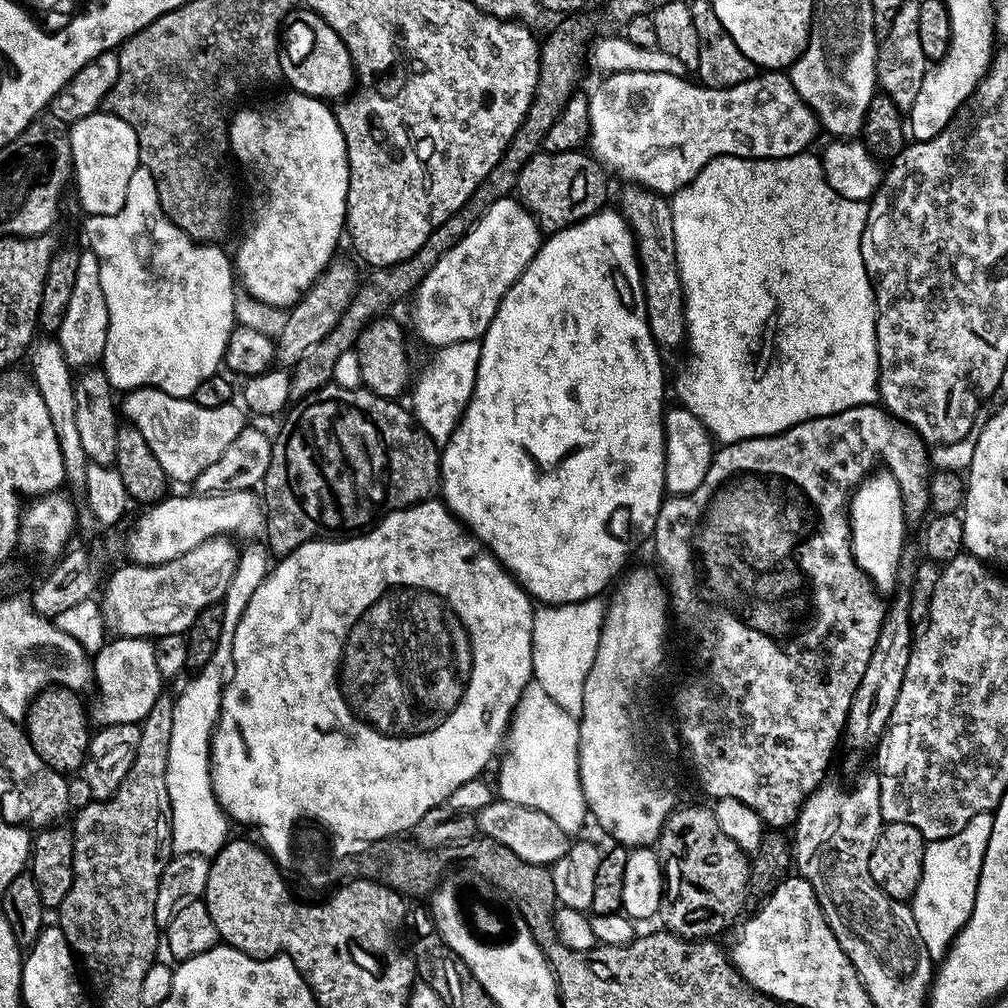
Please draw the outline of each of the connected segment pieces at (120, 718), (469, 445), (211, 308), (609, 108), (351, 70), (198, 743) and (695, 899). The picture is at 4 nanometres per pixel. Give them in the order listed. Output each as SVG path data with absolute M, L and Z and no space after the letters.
M120 636L109 639L92 660L95 691L100 691L96 705L91 705L90 716L97 725L140 724L154 710L162 691L162 677L155 657L156 646L142 636Z
M602 210L560 232L551 233L541 243L540 249L524 273L516 279L514 286L510 286L480 340L481 360L477 364L477 380L474 382L472 397L448 444L440 453L439 495L444 503L457 520L489 549L532 600L544 606L577 604L599 597L599 592L604 587L607 589L625 571L624 563L635 550L636 543L643 536L644 539L651 537L658 510L666 499L664 364L660 361L661 349L648 325L644 283L640 280L640 260L636 257L636 240L632 237L632 227L619 211L604 210L604 230L598 228L598 218L602 224Z
M142 166L136 168L130 177L130 186L126 186L126 202L122 202L122 210L118 210L118 214L85 215L83 219L84 236L88 239L87 247L96 255L100 263L102 294L106 294L106 310L110 314L110 326L106 334L106 350L102 361L106 378L112 383L113 389L119 390L121 393L130 392L133 388L157 388L171 396L195 397L198 386L202 386L202 382L206 382L206 378L217 375L221 371L226 342L236 324L238 288L234 283L234 264L229 253L227 256L219 248L221 246L219 243L197 242L191 240L182 230L178 230L178 226L174 226L174 222L170 222L170 218L166 218L166 214L158 202L158 190L154 186L154 178L150 174L150 170L146 170Z
M764 70L754 78L742 82L733 88L710 88L699 82L691 84L684 76L674 76L665 72L614 72L603 77L604 80L588 97L589 104L589 134L590 152L595 159L609 173L617 172L620 176L625 176L628 182L641 188L650 188L653 192L661 194L671 194L685 188L699 172L706 162L710 162L719 156L741 156L747 160L773 160L774 158L790 158L799 152L809 151L813 146L812 139L818 133L818 121L810 110L810 106L794 90L791 75L785 74L780 70Z
M300 6L289 15L282 29L282 51L280 54L280 74L286 81L287 87L294 92L313 96L316 100L325 102L340 102L353 91L357 83L356 67L352 65L352 55L346 50L342 38L319 16L307 6Z
M221 646L210 654L210 662L175 697L172 713L174 730L170 730L170 754L166 786L172 807L172 851L177 856L198 854L213 857L229 839L229 817L220 808L212 789L212 732L220 716L220 703L226 681L232 676L231 647Z
M692 804L689 808L677 807L666 818L666 822L660 831L660 839L658 841L658 851L660 859L664 865L664 901L660 904L658 913L659 919L664 919L663 927L667 931L673 932L676 936L682 936L685 940L706 940L709 938L719 937L719 932L724 932L736 919L741 919L740 911L744 908L744 903L749 903L750 897L748 894L748 866L750 863L749 853L743 852L738 846L738 842L734 842L734 838L722 832L722 826L718 826L718 818L715 811L711 807L699 808L698 805Z

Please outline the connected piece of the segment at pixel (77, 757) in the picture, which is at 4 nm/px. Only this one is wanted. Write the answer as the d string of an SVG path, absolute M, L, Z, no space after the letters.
M53 686L43 688L32 699L32 705L22 721L22 727L28 733L30 746L55 772L69 774L79 773L84 766L84 754L88 750L90 739L90 716L86 711L86 704L82 701L81 693L72 692L69 688Z

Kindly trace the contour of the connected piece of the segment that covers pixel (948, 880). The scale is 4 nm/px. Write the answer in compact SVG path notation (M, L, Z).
M992 812L974 814L970 822L958 834L941 840L930 840L924 845L924 861L922 862L922 878L918 882L918 890L912 895L910 907L914 914L914 922L918 922L918 934L922 934L922 943L934 962L939 962L948 954L956 935L964 928L965 922L972 917L978 878L982 870L982 858L986 858L986 842L990 842L992 830Z

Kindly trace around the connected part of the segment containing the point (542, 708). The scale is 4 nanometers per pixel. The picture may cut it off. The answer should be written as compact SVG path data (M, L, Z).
M529 684L510 717L506 743L498 760L503 799L542 810L542 814L550 814L564 832L575 834L590 816L580 781L579 745L577 717L562 710L540 684Z

